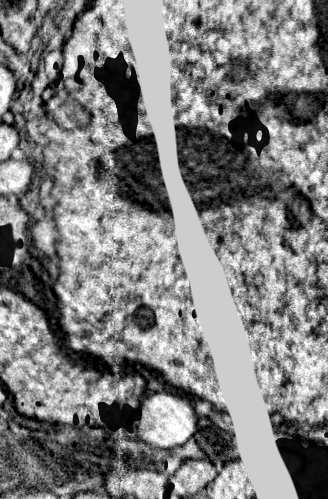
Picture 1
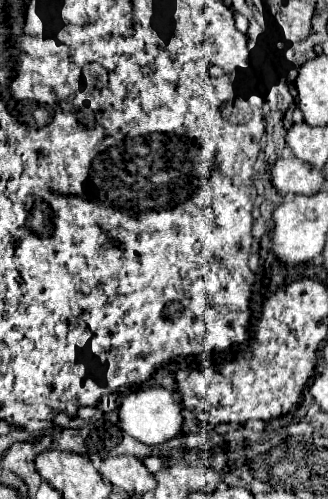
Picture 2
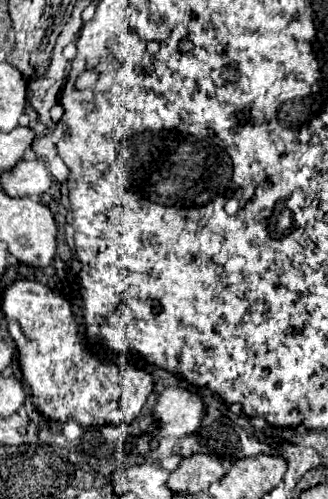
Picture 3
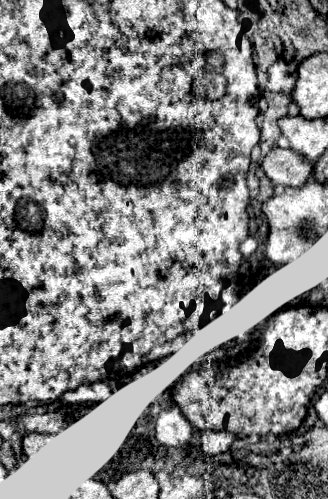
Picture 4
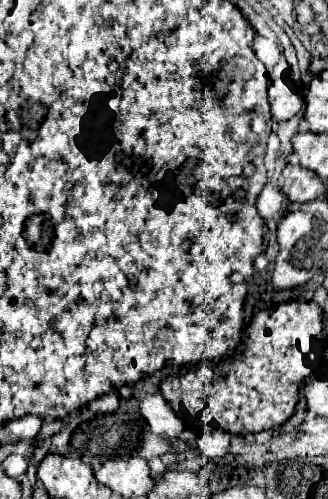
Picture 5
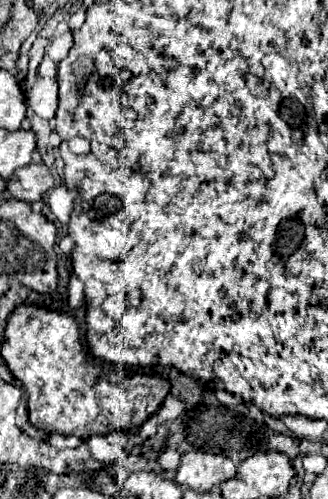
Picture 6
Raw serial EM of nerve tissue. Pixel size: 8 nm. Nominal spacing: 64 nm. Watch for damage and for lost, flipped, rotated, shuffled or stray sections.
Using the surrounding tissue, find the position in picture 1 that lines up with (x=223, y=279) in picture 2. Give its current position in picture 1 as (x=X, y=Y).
(x=91, y=287)

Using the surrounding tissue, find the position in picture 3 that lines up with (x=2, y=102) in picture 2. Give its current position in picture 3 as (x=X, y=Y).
(x=323, y=100)

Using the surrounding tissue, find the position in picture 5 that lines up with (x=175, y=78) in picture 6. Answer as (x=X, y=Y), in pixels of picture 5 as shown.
(x=151, y=79)

